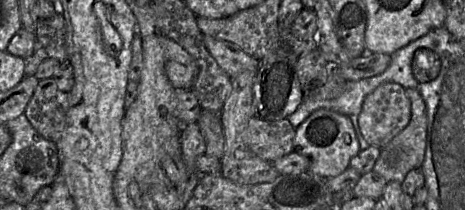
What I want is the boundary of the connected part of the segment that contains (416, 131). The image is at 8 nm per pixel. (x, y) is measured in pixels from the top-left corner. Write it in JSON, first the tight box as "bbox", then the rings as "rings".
{"bbox":[372,88,427,183],"rings":[[[416,88],[405,89],[411,102],[409,124],[385,147],[372,171],[387,182],[402,183],[408,172],[421,168],[427,144],[427,113],[423,98]]]}

